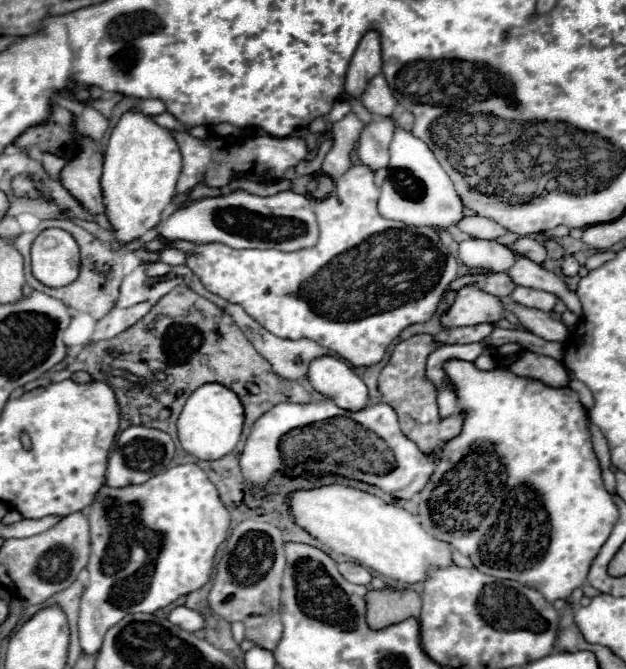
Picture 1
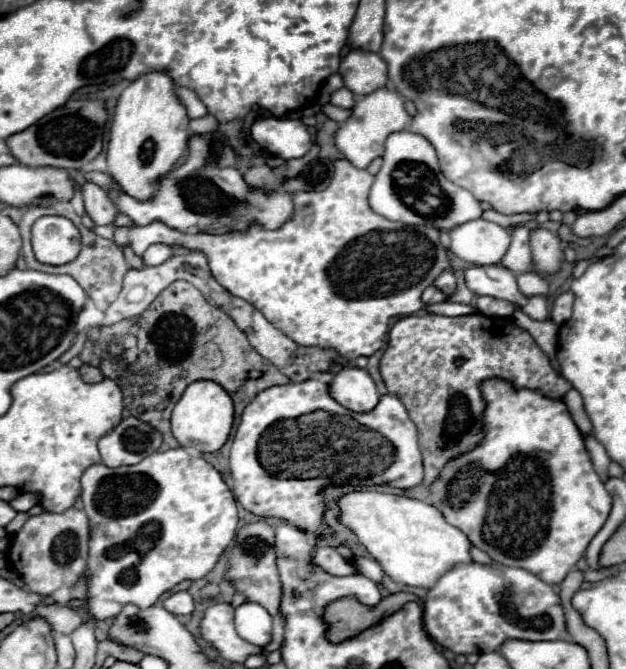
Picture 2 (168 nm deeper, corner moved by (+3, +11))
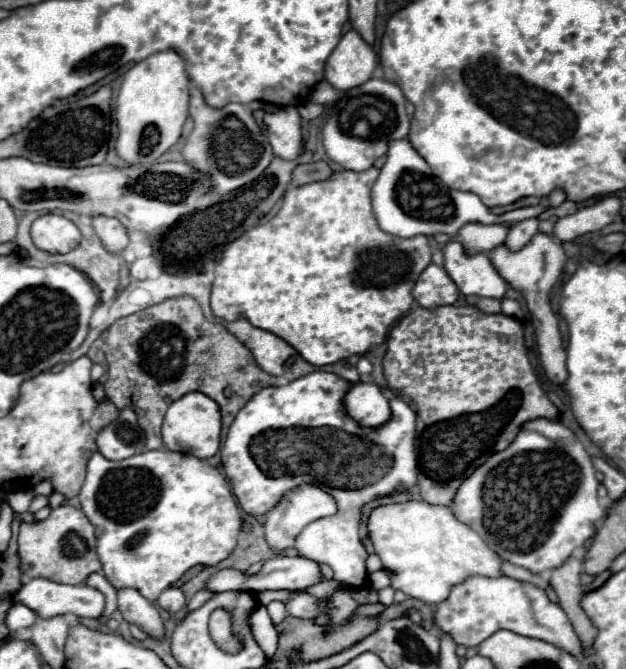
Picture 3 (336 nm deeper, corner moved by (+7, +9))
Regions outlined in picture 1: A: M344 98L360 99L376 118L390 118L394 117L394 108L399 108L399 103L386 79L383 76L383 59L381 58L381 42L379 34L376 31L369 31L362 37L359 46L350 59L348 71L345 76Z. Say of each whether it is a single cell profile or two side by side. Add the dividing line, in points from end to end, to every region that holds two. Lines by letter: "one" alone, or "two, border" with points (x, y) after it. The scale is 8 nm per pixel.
A: two, border (382, 73), (378, 73), (367, 84), (360, 98)

